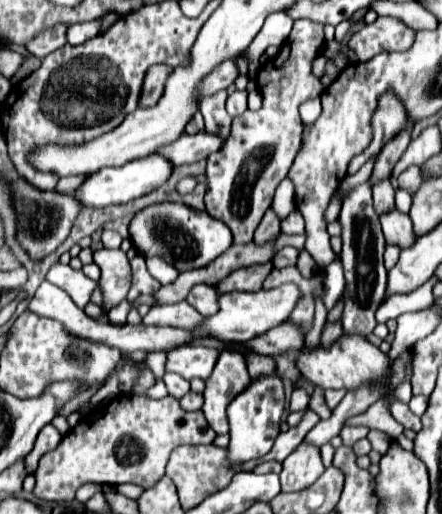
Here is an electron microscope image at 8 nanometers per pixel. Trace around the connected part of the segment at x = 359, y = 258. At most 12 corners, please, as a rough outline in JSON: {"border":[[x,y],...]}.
{"border":[[370,181],[340,213],[344,335],[376,327],[388,273]]}

